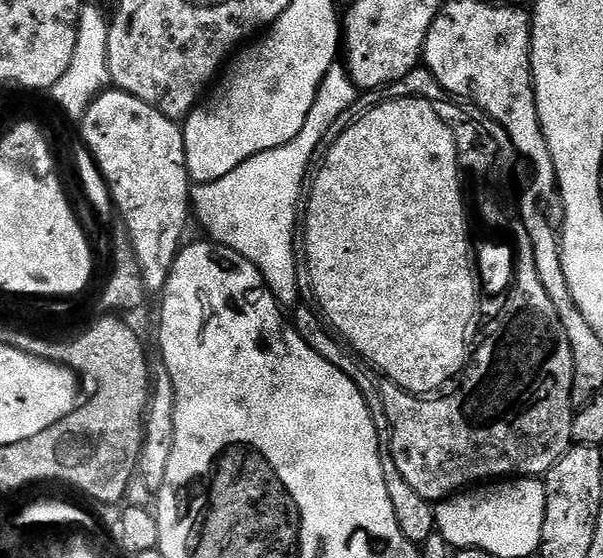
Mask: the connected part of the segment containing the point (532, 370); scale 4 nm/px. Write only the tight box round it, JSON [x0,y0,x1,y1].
[377,297,576,501]

